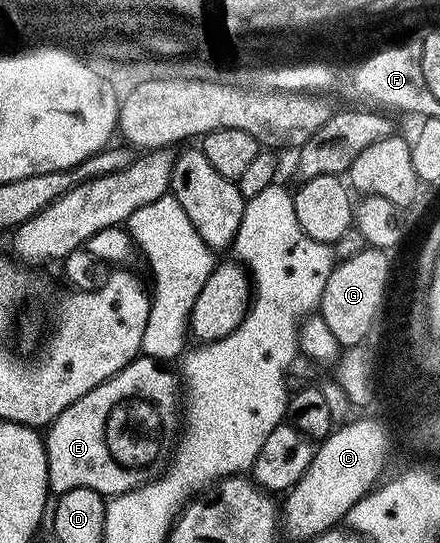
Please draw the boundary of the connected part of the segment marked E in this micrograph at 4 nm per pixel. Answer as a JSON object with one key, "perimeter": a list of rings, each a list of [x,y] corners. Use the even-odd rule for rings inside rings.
{"perimeter":[[[139,356],[123,370],[80,396],[80,400],[64,408],[64,412],[60,412],[60,416],[50,423],[44,441],[49,489],[55,495],[62,495],[74,488],[94,489],[103,496],[123,494],[145,482],[153,482],[156,476],[167,469],[180,430],[180,384],[165,368],[161,361]],[[114,461],[123,462],[134,470],[125,470]]]}

